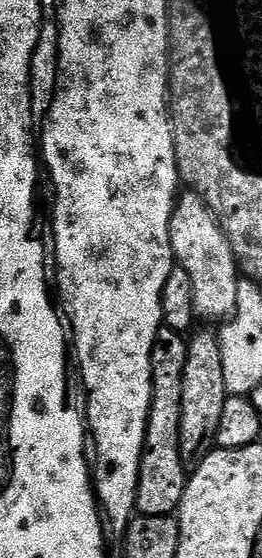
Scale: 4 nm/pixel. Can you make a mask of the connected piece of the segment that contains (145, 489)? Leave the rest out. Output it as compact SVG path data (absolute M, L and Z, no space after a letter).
M160 328L151 353L151 410L147 413L147 431L135 489L135 510L145 516L174 515L185 496L189 470L183 465L179 429L186 355L187 338L176 330Z

